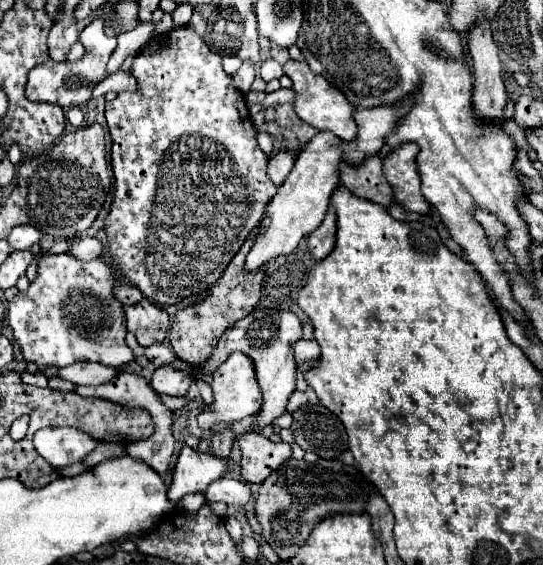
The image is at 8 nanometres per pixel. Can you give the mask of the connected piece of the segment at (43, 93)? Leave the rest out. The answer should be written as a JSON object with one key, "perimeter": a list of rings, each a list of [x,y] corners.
{"perimeter":[[[94,19],[80,33],[80,41],[82,41],[82,45],[86,49],[86,53],[84,53],[82,59],[78,59],[74,63],[56,63],[52,59],[48,59],[42,65],[36,65],[28,73],[26,93],[24,93],[24,97],[28,97],[28,101],[56,103],[62,109],[70,109],[70,107],[78,107],[78,105],[88,103],[88,99],[92,97],[92,89],[104,79],[106,63],[108,63],[110,55],[116,49],[116,37],[104,35],[104,21],[102,19]]]}

